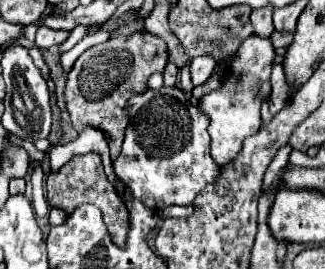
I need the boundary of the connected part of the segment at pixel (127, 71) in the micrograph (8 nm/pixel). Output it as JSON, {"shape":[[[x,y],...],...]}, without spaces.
{"shape":[[[136,31],[132,35],[116,35],[102,45],[94,45],[84,51],[72,71],[66,77],[66,109],[70,113],[74,129],[80,133],[86,127],[100,129],[110,135],[110,155],[112,159],[118,157],[124,129],[128,125],[126,103],[130,97],[144,93],[146,81],[154,71],[164,71],[168,63],[166,43],[160,37],[154,37],[144,31]]]}

